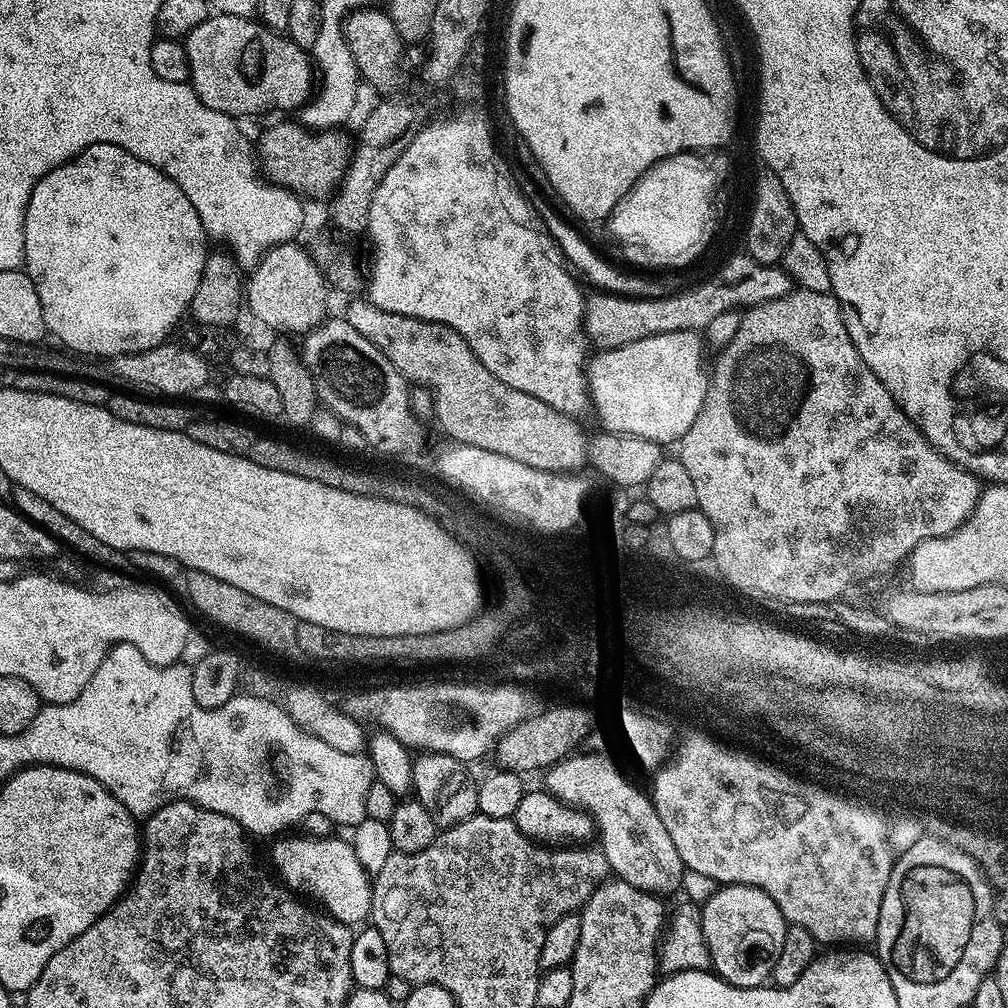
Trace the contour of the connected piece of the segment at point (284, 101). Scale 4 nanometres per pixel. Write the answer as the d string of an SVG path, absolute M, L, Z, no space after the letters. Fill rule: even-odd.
M212 14L206 22L194 26L194 30L190 30L188 35L183 37L182 43L186 58L190 62L192 89L210 110L218 110L233 118L256 116L259 112L270 111L271 108L299 110L313 95L314 64L309 53L299 48L293 40L289 40L287 35L277 34L259 19Z

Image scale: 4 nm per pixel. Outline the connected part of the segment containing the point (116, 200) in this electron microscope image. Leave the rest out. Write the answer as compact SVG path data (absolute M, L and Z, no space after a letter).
M95 144L90 146L84 152L77 152L71 160L60 164L54 170L50 170L40 181L34 186L30 202L26 206L26 218L24 219L24 262L23 267L26 269L29 278L34 282L34 290L38 290L38 302L42 302L42 318L46 322L48 332L56 335L66 347L72 352L81 352L84 356L105 356L111 358L114 356L123 356L125 352L145 352L151 348L158 348L161 344L169 339L168 336L172 332L172 327L183 318L192 307L192 299L198 290L198 282L202 282L202 270L206 266L210 255L209 237L206 235L202 222L198 218L198 210L194 210L194 206L190 206L190 198L186 198L186 194L182 194L182 190L178 190L178 186L164 172L159 172L154 166L150 166L146 162L142 162L142 158L138 158L134 154L130 154L119 144Z

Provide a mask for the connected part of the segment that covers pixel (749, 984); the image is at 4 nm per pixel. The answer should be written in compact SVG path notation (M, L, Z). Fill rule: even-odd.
M752 888L752 894L750 894L750 890L748 891L748 912L732 914L732 920L720 918L720 916L722 914L712 916L712 922L708 928L706 913L701 911L700 914L700 925L708 943L708 950L714 950L711 967L714 970L732 968L732 970L740 970L742 974L746 974L744 978L736 976L736 980L740 980L740 982L732 983L739 988L759 988L767 985L775 963L778 962L778 956L782 953L784 939L790 932L790 925L778 910L774 898L770 898L760 888ZM722 926L736 926L736 932L738 932L736 936L740 938L740 948L732 950L732 954L722 954Z

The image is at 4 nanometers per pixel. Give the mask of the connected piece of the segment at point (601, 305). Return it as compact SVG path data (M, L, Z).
M765 264L768 272L756 272L756 276L747 275L743 279L744 284L736 284L736 288L703 288L701 283L697 283L696 287L700 292L696 291L694 286L688 288L692 296L684 295L682 290L655 298L629 298L615 294L589 295L586 300L586 331L593 345L601 344L599 347L607 350L667 332L704 330L708 323L725 309L765 304L793 292L793 279L783 267L779 272L772 272L775 266Z

